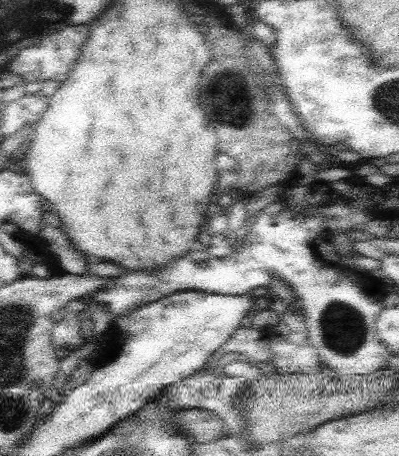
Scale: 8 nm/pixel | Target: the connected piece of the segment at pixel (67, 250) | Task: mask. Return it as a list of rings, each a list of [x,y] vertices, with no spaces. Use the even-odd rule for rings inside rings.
[[[53,210],[45,212],[41,217],[39,234],[46,243],[47,250],[56,259],[57,265],[65,273],[73,275],[86,274],[86,266],[90,259],[77,252],[68,236],[60,229],[60,220]]]

